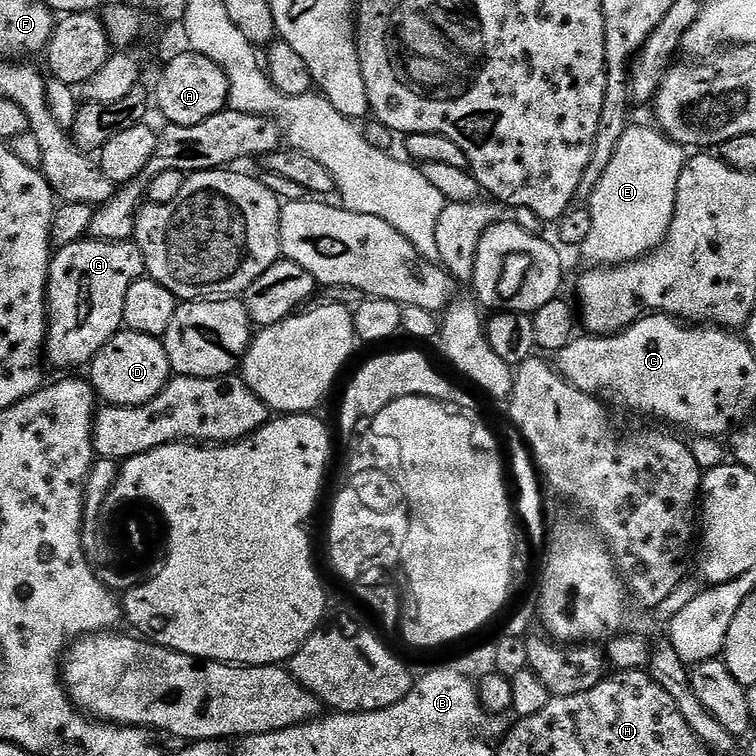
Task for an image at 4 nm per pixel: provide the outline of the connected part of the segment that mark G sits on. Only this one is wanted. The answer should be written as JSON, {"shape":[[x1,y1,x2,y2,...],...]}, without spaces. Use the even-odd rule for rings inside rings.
{"shape":[[85,238,59,249,52,257,48,275,48,338,44,341,46,360,56,368,76,368,79,364,91,365,92,359,124,328,126,290,145,275,144,259,135,243,102,242]]}

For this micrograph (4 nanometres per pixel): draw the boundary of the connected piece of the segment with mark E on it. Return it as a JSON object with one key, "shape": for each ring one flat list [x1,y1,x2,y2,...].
{"shape":[[630,126,626,130,626,134,622,134,622,142,618,142,618,150,614,150,614,158,610,158,610,166,606,166,606,174,602,174,602,178,598,178,598,186,594,190,594,194,586,201,586,207,590,214,590,234,586,234,583,244,579,245,578,252,581,252,592,266,611,266,614,264,625,264,631,260,642,258,648,252,652,252,666,238,666,234,670,230,670,222,674,218,674,206,676,205,676,195,678,194,678,178,682,178,682,170,684,169,684,161,686,159,686,150,681,144,675,144,673,140,669,140,663,132,655,127,636,128]]}

